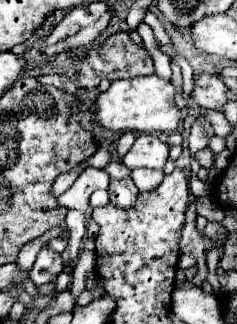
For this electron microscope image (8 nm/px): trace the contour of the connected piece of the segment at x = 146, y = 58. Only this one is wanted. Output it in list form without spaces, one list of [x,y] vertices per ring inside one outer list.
[[[118,32],[110,36],[108,40],[100,42],[96,48],[92,48],[82,60],[76,62],[76,80],[84,90],[94,90],[100,86],[102,80],[118,80],[118,78],[134,78],[134,76],[148,76],[154,74],[154,62],[150,54],[144,48],[138,48],[128,32]]]

